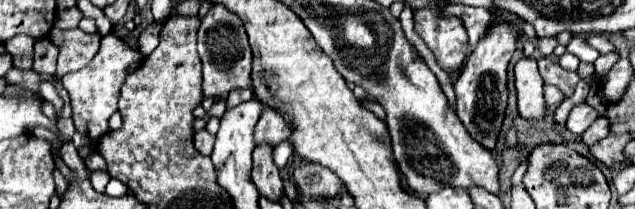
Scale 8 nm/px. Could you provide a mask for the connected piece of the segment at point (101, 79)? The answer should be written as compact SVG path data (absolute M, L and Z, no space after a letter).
M107 34L101 40L101 48L97 56L81 70L65 74L63 86L69 92L71 98L71 108L73 108L73 122L75 128L89 140L99 140L105 132L109 132L109 118L117 112L117 100L119 100L119 90L127 78L127 66L131 62L139 62L143 56L139 50L133 50L129 44L125 44L119 36Z

